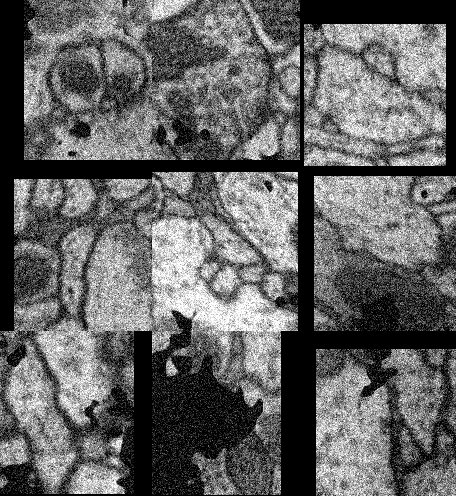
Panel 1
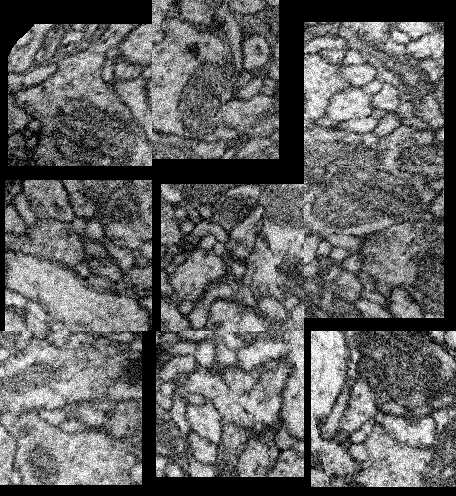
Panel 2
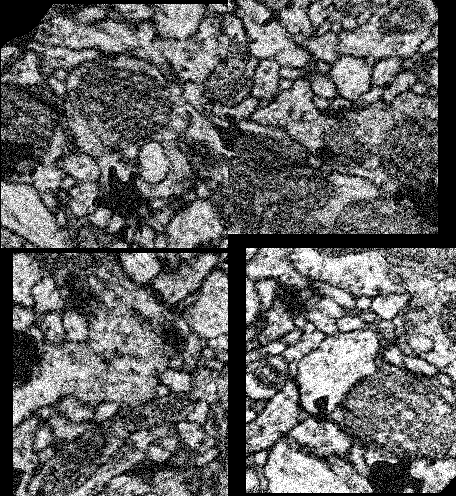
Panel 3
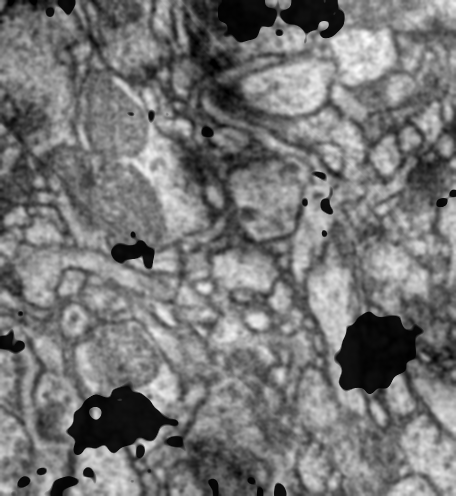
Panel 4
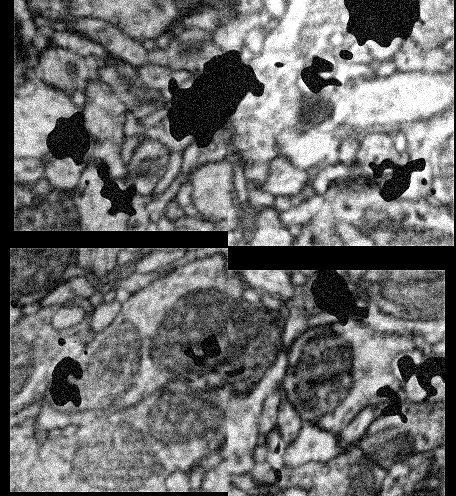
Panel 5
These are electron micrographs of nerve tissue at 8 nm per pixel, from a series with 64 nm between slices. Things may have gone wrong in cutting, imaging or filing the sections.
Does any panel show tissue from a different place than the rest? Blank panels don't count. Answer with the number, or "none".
1

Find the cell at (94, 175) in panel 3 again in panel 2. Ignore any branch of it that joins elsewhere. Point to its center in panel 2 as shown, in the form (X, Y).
(47, 197)

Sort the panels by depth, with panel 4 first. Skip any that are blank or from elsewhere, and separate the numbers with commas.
4, 2, 5, 3

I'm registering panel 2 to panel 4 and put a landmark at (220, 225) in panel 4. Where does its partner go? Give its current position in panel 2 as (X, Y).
(244, 289)

